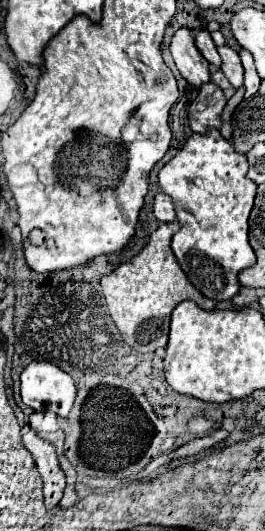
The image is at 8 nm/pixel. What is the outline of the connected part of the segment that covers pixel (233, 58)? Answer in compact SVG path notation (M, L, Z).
M220 46L218 52L220 52L220 58L222 58L220 70L224 72L224 76L230 80L230 84L234 88L240 88L242 86L242 74L244 74L244 70L242 70L238 52L232 50L230 46Z

